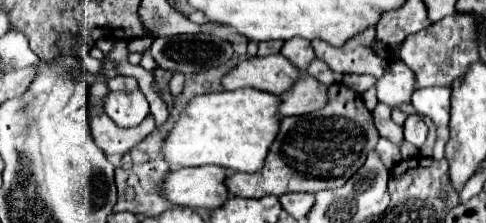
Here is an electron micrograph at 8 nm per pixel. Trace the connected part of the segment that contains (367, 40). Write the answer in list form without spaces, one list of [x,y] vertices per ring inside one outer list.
[[[374,26],[350,38],[340,48],[330,46],[324,40],[312,40],[312,46],[318,58],[334,72],[342,74],[372,74],[374,78],[380,78],[392,62],[392,52],[382,42],[376,42]]]

